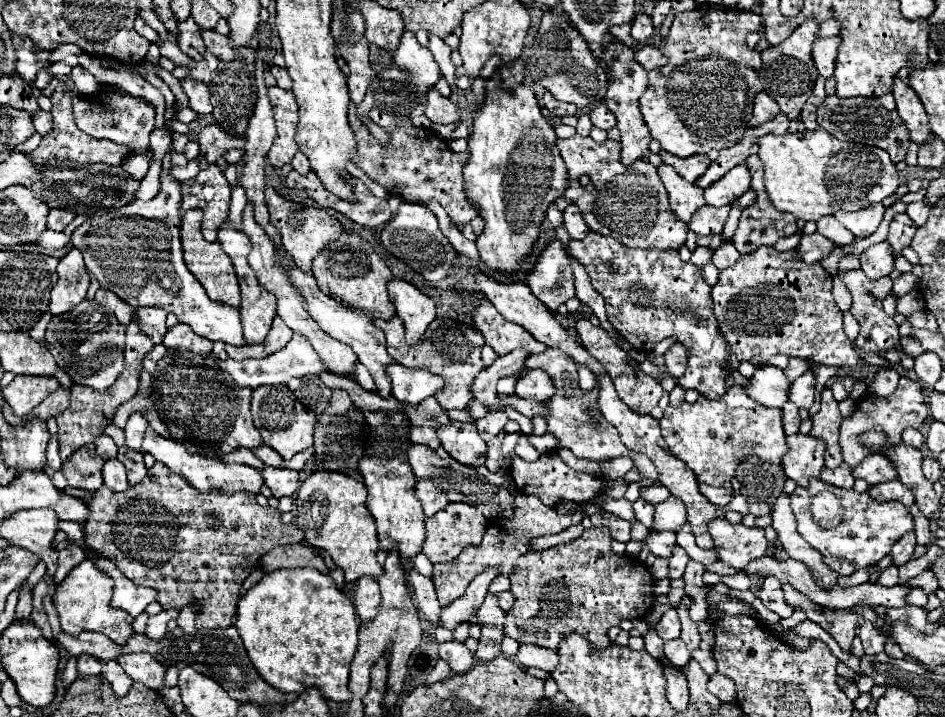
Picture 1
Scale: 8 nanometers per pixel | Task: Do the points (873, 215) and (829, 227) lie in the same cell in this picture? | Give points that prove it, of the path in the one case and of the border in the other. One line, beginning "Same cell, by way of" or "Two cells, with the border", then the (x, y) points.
Two cells, with the border (833, 215), (841, 224), (843, 224), (843, 226), (845, 226), (845, 228), (847, 228), (847, 230), (850, 230), (853, 233), (853, 236), (856, 237)

